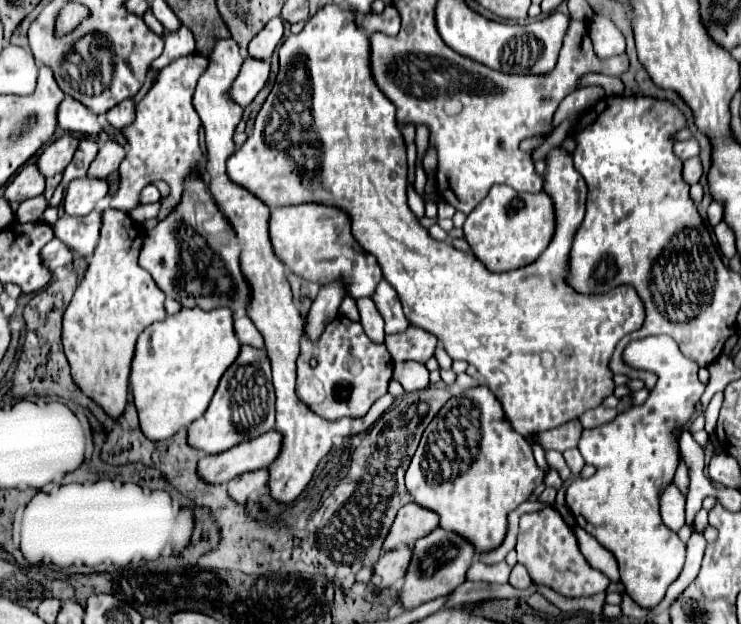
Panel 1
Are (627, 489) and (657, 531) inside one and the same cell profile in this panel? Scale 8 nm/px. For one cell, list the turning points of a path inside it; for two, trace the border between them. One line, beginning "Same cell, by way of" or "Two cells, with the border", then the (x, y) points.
Same cell, by way of (622, 517)

